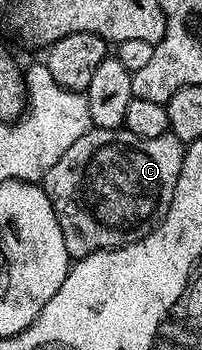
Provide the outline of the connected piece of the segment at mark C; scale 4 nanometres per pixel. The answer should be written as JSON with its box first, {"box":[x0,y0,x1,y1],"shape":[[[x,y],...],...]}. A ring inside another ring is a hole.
{"box":[43,127,186,259],"shape":[[[125,127],[91,128],[81,139],[76,139],[43,178],[43,188],[59,219],[63,243],[67,243],[70,258],[80,259],[100,249],[118,249],[146,237],[169,210],[175,187],[179,183],[185,151],[186,146],[171,132],[154,138],[141,138]]]}

